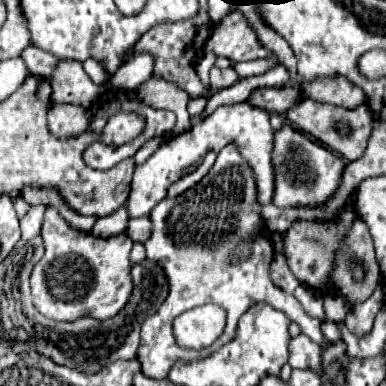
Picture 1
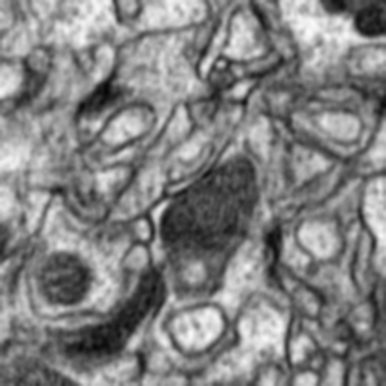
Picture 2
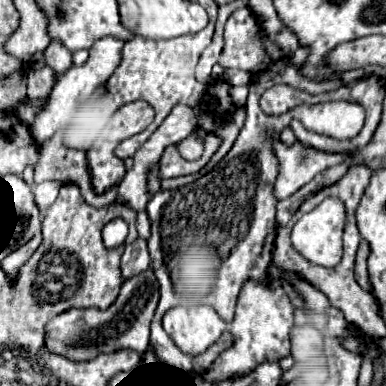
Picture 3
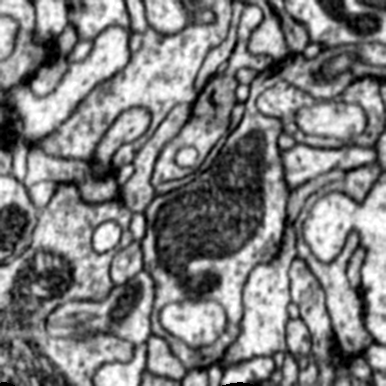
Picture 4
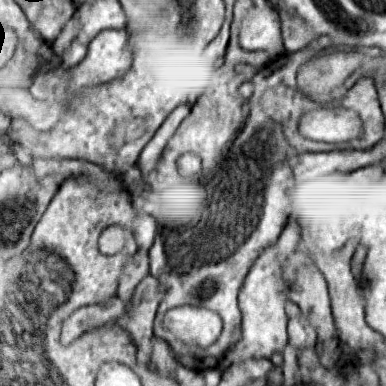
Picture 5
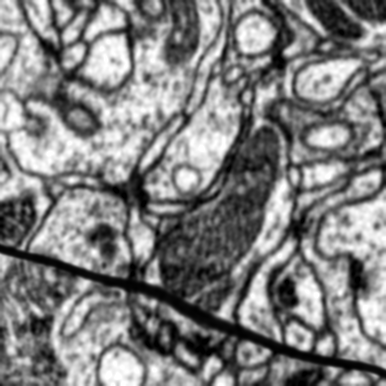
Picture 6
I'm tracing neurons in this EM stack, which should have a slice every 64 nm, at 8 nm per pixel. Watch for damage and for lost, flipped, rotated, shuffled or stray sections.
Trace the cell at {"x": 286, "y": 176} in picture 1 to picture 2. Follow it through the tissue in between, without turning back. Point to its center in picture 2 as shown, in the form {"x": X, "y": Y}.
{"x": 308, "y": 162}

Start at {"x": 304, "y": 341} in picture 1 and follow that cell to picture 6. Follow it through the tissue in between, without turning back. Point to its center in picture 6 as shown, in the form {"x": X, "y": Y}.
{"x": 298, "y": 338}

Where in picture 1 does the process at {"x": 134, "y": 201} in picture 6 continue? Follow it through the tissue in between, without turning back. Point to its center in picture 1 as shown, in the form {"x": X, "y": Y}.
{"x": 139, "y": 230}

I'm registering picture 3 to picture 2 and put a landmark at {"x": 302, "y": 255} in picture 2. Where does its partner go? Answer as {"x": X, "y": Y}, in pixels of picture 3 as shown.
{"x": 298, "y": 259}

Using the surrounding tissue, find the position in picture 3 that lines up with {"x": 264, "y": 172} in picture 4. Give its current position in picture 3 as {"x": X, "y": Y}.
{"x": 266, "y": 179}

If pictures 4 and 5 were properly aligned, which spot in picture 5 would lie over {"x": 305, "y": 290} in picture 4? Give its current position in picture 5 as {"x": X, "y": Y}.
{"x": 306, "y": 289}

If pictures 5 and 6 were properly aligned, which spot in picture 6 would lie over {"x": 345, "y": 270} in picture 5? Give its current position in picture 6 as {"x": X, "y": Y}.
{"x": 343, "y": 279}

